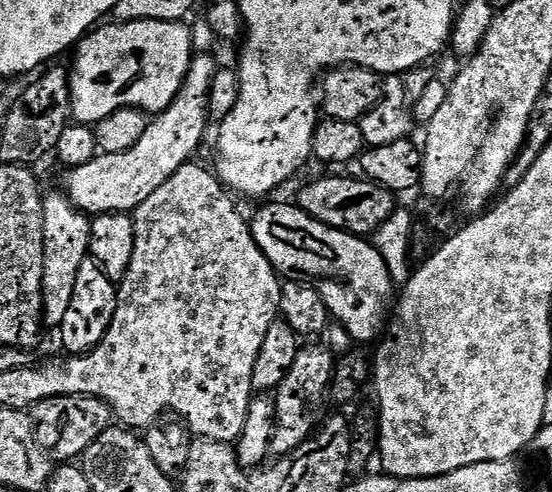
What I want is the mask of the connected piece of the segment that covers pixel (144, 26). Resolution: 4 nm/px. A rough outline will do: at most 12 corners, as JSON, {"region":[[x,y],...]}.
{"region":[[176,21],[103,24],[72,53],[73,120],[165,113],[190,70]]}

